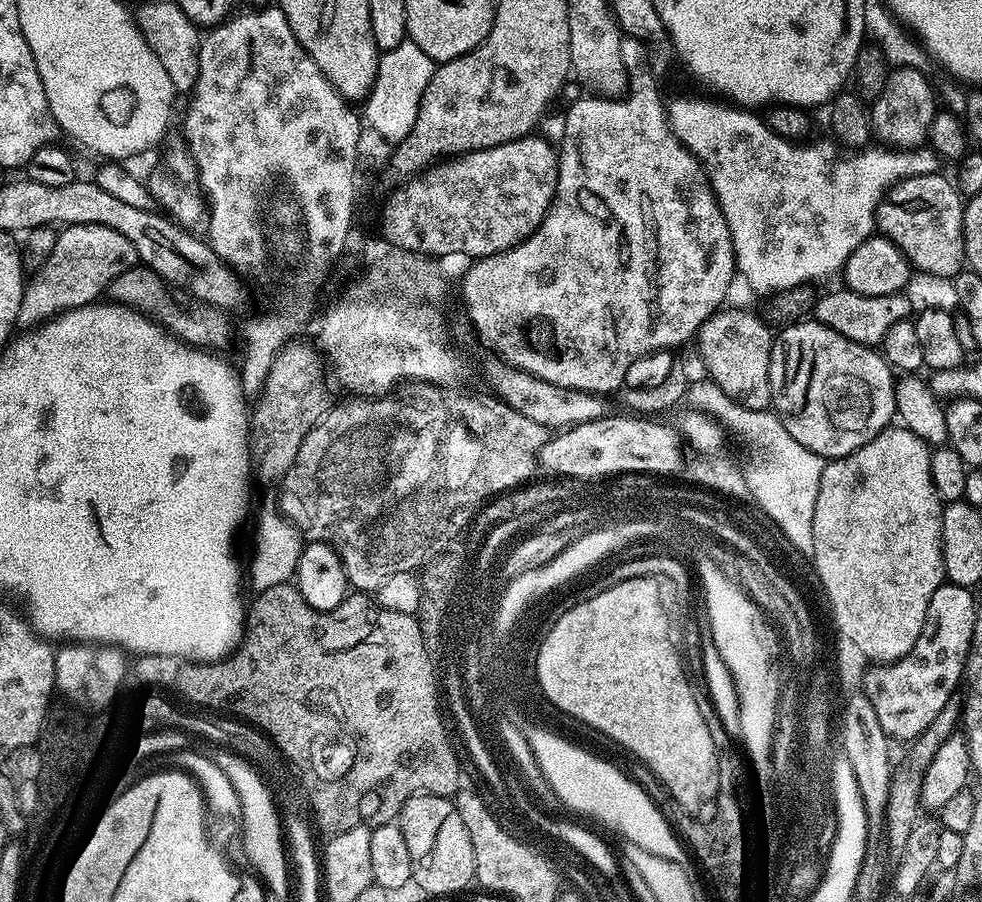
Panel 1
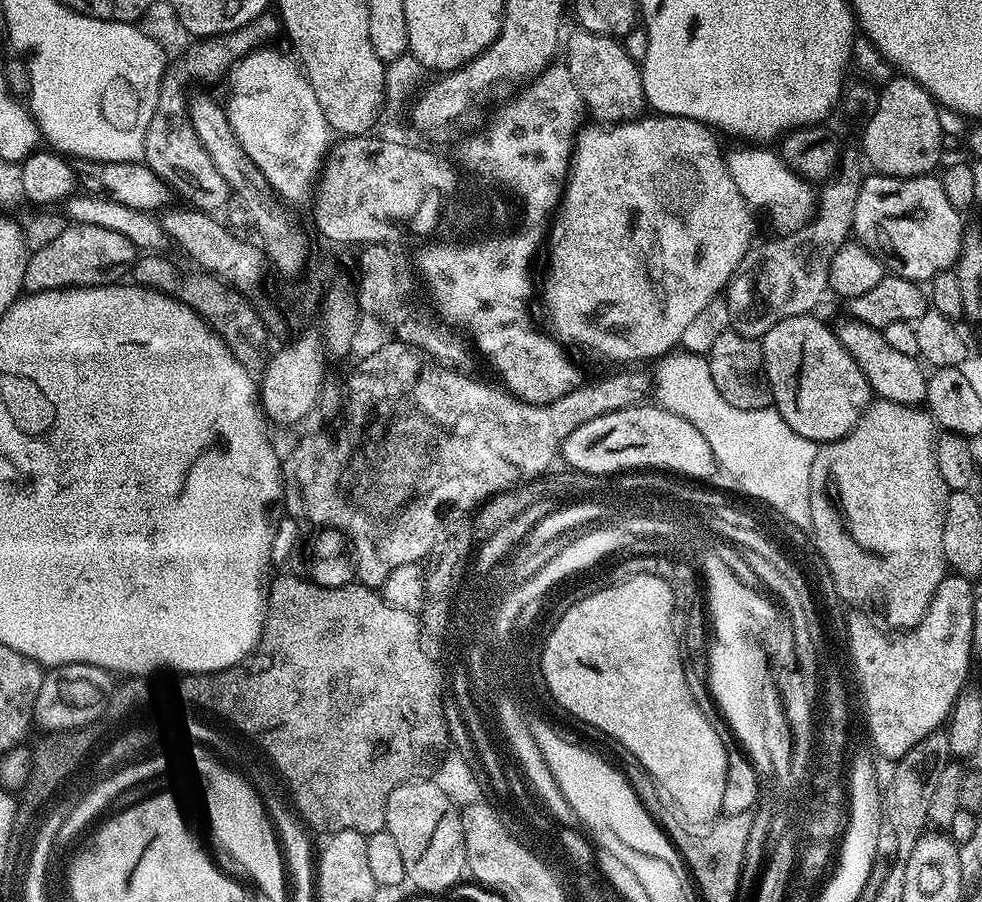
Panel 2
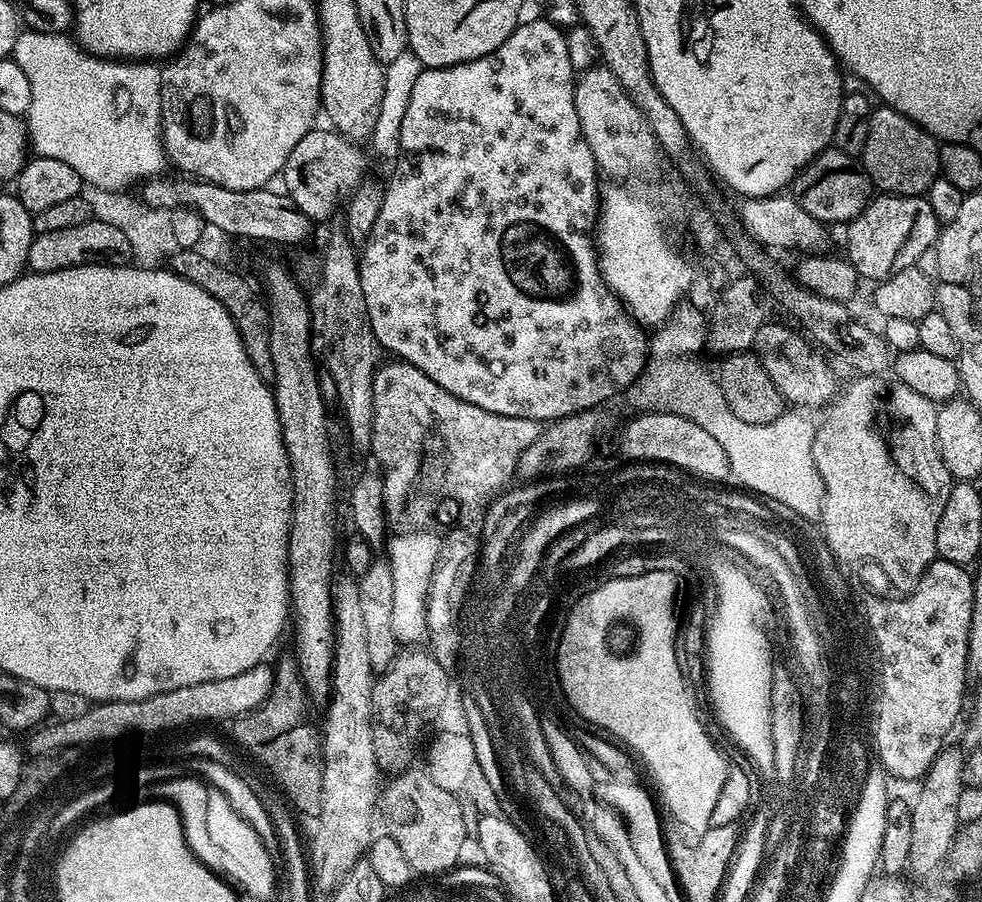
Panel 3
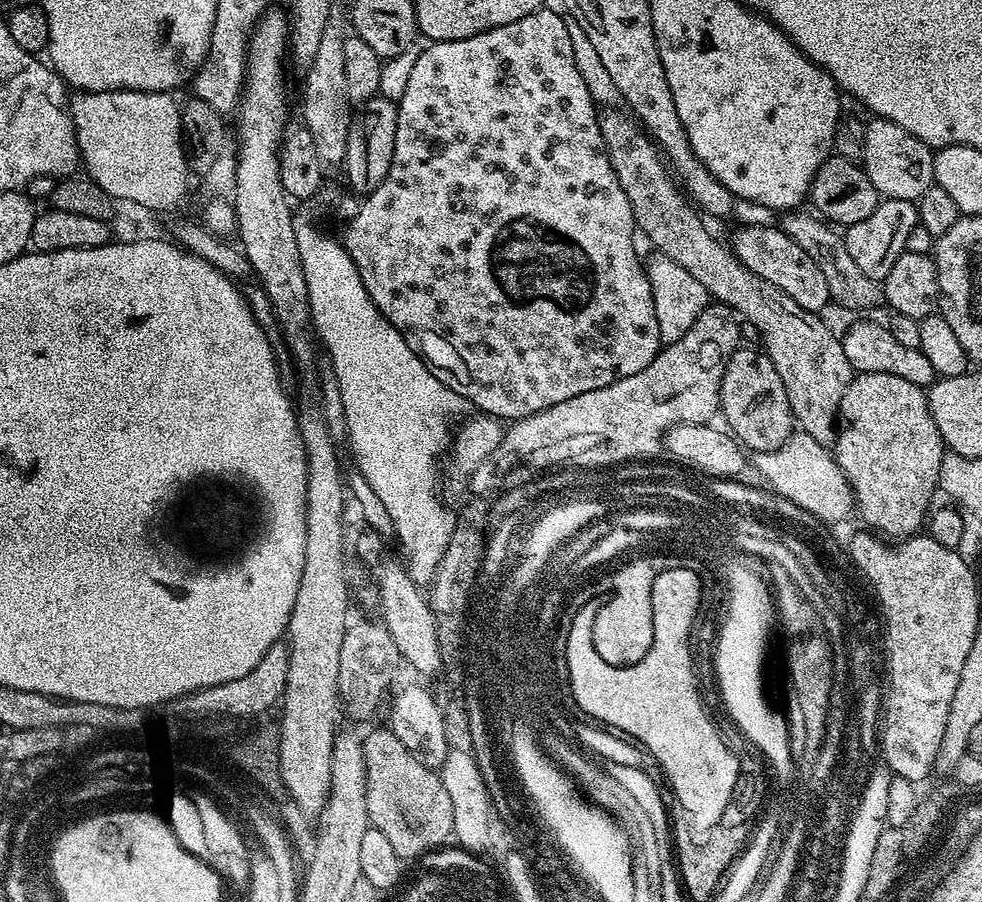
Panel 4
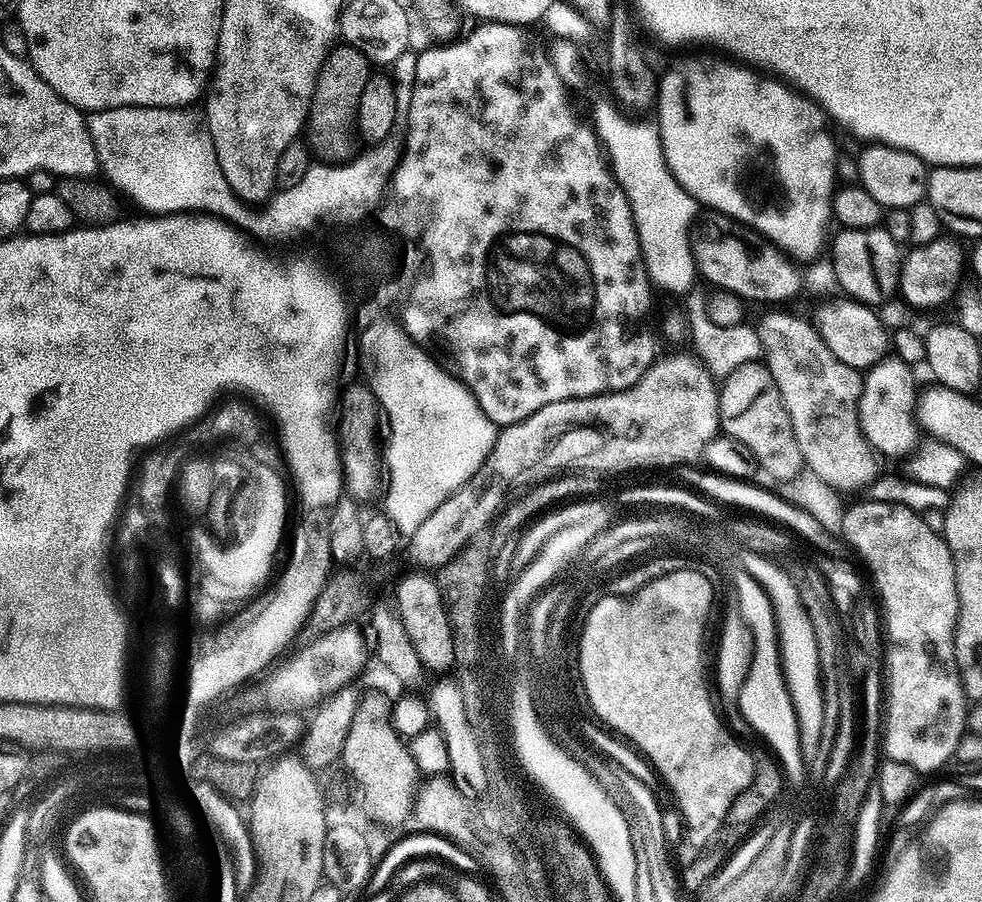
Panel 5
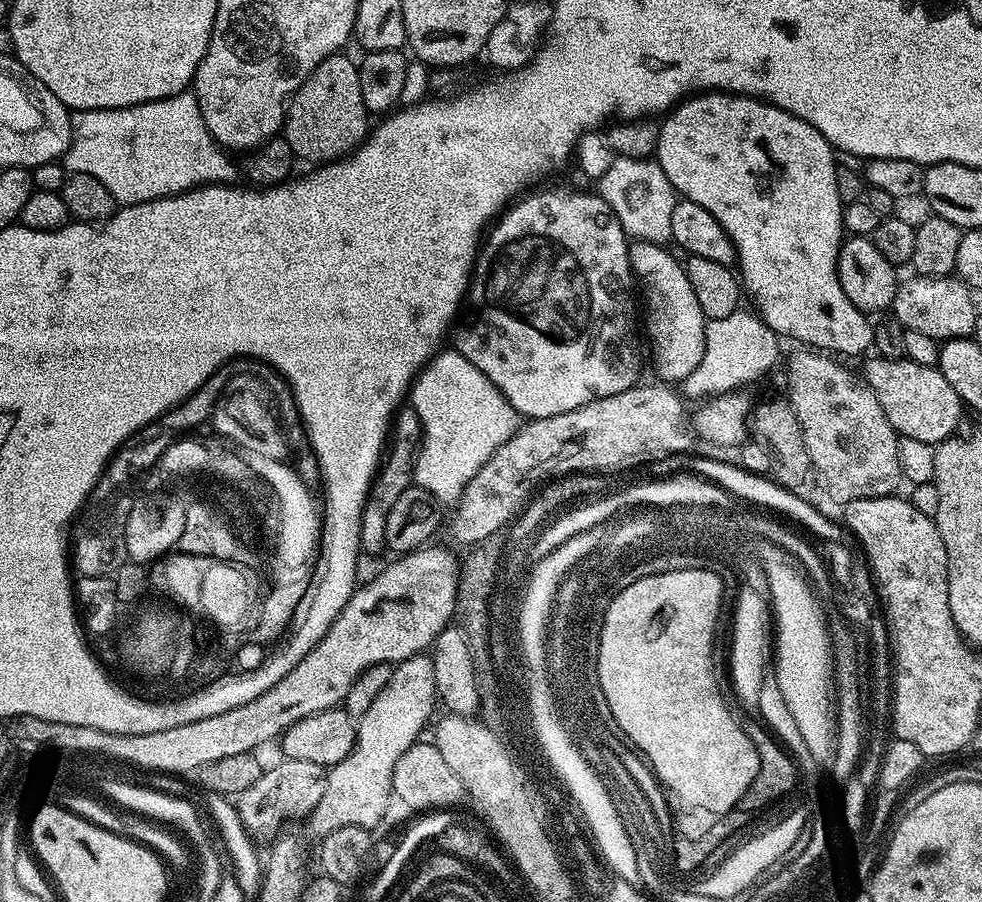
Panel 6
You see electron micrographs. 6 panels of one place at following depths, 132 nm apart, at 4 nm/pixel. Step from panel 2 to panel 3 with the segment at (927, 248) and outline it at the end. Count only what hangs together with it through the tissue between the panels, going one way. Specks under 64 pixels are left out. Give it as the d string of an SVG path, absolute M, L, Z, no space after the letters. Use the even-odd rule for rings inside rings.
M880 194L869 200L868 205L847 225L848 252L846 258L854 266L857 277L864 276L871 282L887 280L893 272L915 261L928 247L935 245L938 221L930 202L923 195L898 196ZM916 224L924 224L924 240L915 232Z

